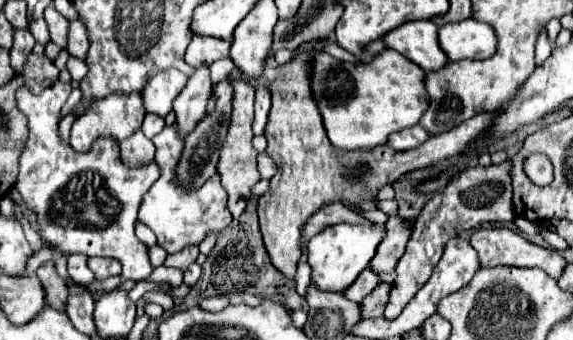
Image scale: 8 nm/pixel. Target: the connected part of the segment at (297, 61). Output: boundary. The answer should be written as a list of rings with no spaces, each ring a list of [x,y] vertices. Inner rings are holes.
[[[313,40],[301,44],[297,56],[285,66],[273,68],[273,64],[265,66],[265,74],[261,78],[253,78],[251,86],[265,86],[273,96],[273,106],[269,112],[269,122],[265,128],[267,136],[267,152],[277,164],[277,174],[271,178],[271,188],[257,202],[259,224],[265,240],[265,248],[273,260],[273,266],[285,276],[295,274],[297,262],[301,258],[301,228],[307,218],[319,210],[323,204],[333,200],[351,200],[357,204],[357,196],[377,196],[377,190],[385,184],[393,184],[405,172],[431,166],[449,156],[461,154],[469,142],[475,142],[483,134],[483,130],[493,122],[497,112],[477,114],[469,122],[455,126],[445,134],[437,134],[419,148],[395,152],[391,146],[379,146],[371,152],[347,152],[337,150],[327,140],[321,112],[313,102],[313,90],[309,86],[309,66],[313,64],[313,54],[323,48],[325,40]]]

